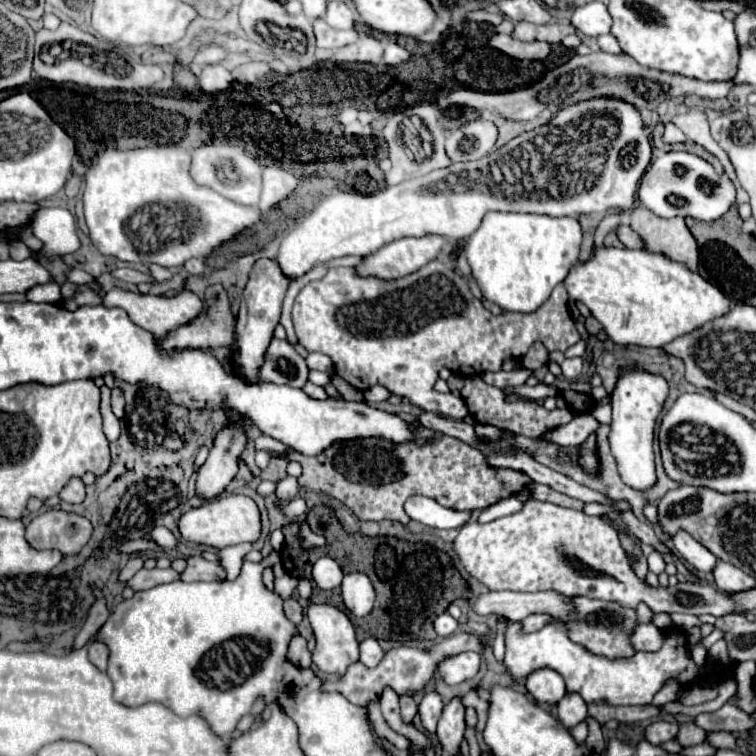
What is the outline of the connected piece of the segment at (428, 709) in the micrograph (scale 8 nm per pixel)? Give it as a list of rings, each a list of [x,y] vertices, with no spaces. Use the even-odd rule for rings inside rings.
[[[427,690],[423,694],[423,700],[419,704],[419,714],[421,714],[421,722],[423,722],[423,728],[433,734],[435,728],[437,728],[437,720],[443,712],[443,700],[441,696],[437,694],[437,690]]]

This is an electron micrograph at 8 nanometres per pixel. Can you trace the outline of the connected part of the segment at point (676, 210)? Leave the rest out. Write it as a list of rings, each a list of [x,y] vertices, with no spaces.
[[[665,152],[665,154],[659,154],[655,160],[651,160],[649,168],[641,178],[637,196],[641,206],[649,208],[661,218],[691,216],[697,220],[711,222],[721,218],[735,202],[735,188],[727,178],[723,186],[721,176],[717,176],[713,166],[703,158],[689,152]]]

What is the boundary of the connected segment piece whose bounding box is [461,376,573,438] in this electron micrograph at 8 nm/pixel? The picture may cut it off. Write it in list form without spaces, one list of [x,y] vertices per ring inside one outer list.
[[[469,376],[465,380],[465,386],[461,390],[461,398],[465,400],[465,404],[469,408],[469,414],[473,416],[475,422],[501,426],[501,428],[507,428],[507,430],[511,430],[515,434],[529,436],[529,438],[539,438],[545,430],[563,426],[563,424],[567,424],[573,418],[573,414],[569,414],[569,410],[561,410],[561,408],[545,410],[541,404],[537,404],[533,400],[515,398],[515,400],[509,402],[509,400],[505,400],[505,396],[503,396],[503,392],[499,388],[485,384],[479,376]]]

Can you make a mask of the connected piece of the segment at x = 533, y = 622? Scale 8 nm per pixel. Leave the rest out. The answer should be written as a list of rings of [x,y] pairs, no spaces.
[[[531,614],[531,616],[527,616],[527,618],[521,622],[521,632],[523,632],[523,634],[537,632],[547,620],[549,620],[549,616],[545,616],[545,614]]]

